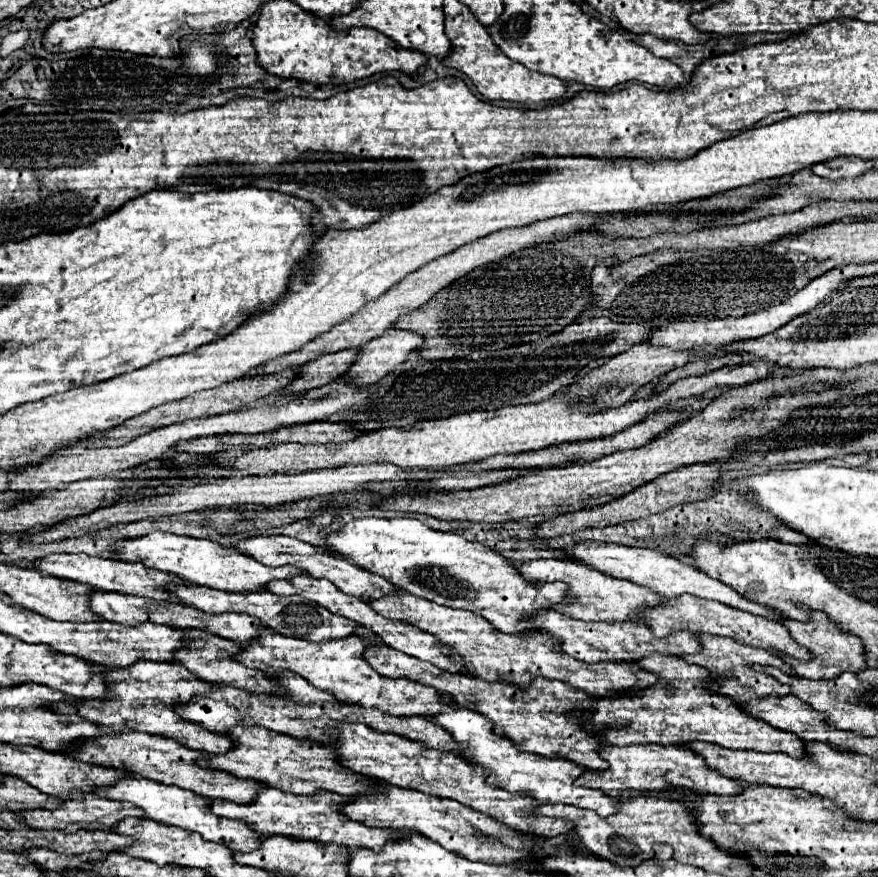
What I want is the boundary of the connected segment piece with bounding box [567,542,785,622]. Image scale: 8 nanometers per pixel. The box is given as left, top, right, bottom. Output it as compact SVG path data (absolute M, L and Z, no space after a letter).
M583 542L579 546L567 548L567 554L571 558L577 558L581 564L587 564L587 566L593 566L595 570L601 570L603 574L609 574L613 578L623 578L623 580L629 580L633 584L657 590L665 598L677 598L681 594L691 594L695 598L717 600L725 606L735 606L737 610L747 610L747 612L757 614L757 616L765 616L765 618L771 618L771 620L777 620L777 622L785 622L785 616L779 614L779 610L751 602L751 600L743 598L741 594L737 594L733 588L725 586L723 582L707 576L703 570L697 570L693 564L685 564L679 558L667 556L663 552L657 552L657 550L629 548L629 546L619 546L619 544L585 544Z

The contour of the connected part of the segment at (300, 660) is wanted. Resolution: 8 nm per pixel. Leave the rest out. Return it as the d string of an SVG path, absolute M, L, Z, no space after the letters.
M265 630L261 636L261 642L253 642L243 648L241 654L237 654L237 662L243 662L249 668L261 670L269 676L281 676L283 672L293 672L307 682L311 682L319 690L329 690L333 692L341 702L345 704L361 704L363 708L379 708L385 714L393 716L429 716L437 714L441 710L441 702L445 706L457 706L453 698L447 694L439 694L433 688L425 688L417 682L411 680L391 680L381 676L371 664L365 662L363 652L369 642L365 642L359 636L349 636L343 640L333 640L333 642L309 642L301 638L287 638L281 636L273 630Z

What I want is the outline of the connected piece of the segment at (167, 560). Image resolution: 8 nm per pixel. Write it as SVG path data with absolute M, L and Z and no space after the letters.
M159 530L149 536L143 536L143 538L121 540L115 544L115 550L119 554L119 560L141 562L147 568L177 574L199 586L227 590L227 592L241 592L241 594L263 592L271 580L285 580L285 578L305 574L305 570L297 570L295 566L279 566L279 568L265 566L265 564L257 562L255 558L249 558L249 554L241 554L237 550L223 548L221 544L211 542L211 540L175 536L175 534L159 532Z

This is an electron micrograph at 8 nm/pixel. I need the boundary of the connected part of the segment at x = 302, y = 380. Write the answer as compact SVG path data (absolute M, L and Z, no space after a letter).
M341 350L337 354L325 354L325 356L315 358L313 362L303 364L293 378L293 384L289 384L285 390L289 394L305 394L305 390L325 386L325 382L339 378L347 372L357 352L359 350Z

